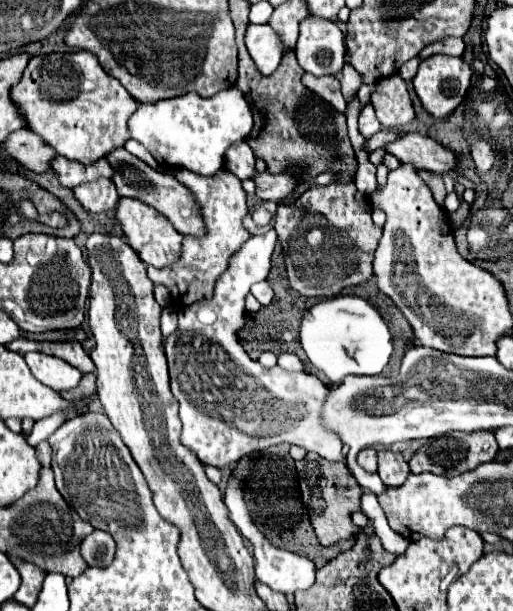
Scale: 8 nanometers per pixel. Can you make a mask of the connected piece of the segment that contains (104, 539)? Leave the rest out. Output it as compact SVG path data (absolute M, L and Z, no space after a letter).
M98 529L90 533L80 545L80 553L88 567L108 567L114 559L114 549L114 539Z

